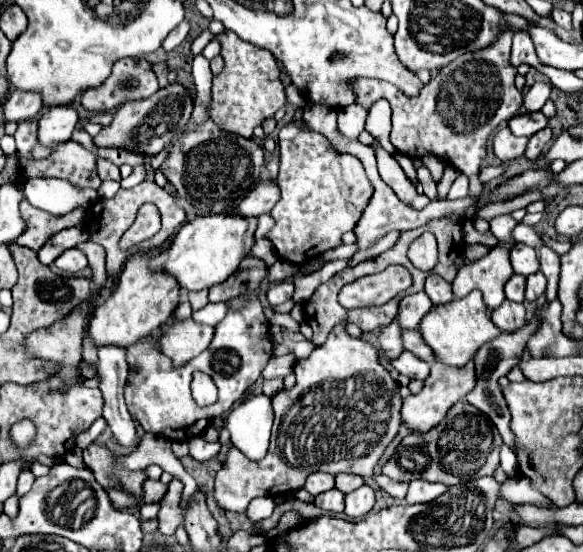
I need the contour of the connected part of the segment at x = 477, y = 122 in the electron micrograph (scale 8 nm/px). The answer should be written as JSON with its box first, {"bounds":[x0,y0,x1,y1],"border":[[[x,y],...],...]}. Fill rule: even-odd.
{"bounds":[350,30,522,196],"border":[[[504,30],[500,38],[480,52],[468,52],[466,56],[458,56],[458,60],[444,66],[422,90],[418,96],[408,98],[396,86],[370,80],[356,78],[350,82],[350,88],[356,96],[356,104],[370,110],[370,106],[386,98],[392,106],[392,132],[390,142],[394,148],[410,158],[424,158],[434,154],[446,164],[458,168],[462,174],[470,176],[470,196],[478,196],[482,192],[482,184],[478,180],[480,164],[486,158],[486,142],[488,136],[496,130],[502,120],[514,118],[522,110],[522,92],[514,86],[516,68],[510,64],[510,44],[512,34]]]}

